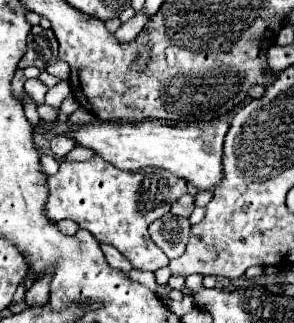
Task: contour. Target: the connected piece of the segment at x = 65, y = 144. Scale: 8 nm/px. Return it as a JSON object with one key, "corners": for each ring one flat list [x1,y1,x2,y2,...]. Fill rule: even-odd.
{"corners":[[60,133,60,135,54,135,54,137,50,139,50,151,52,151,52,155,58,157,58,159,66,157,72,149,74,149,74,141,72,141,70,137,62,135,62,133]]}

